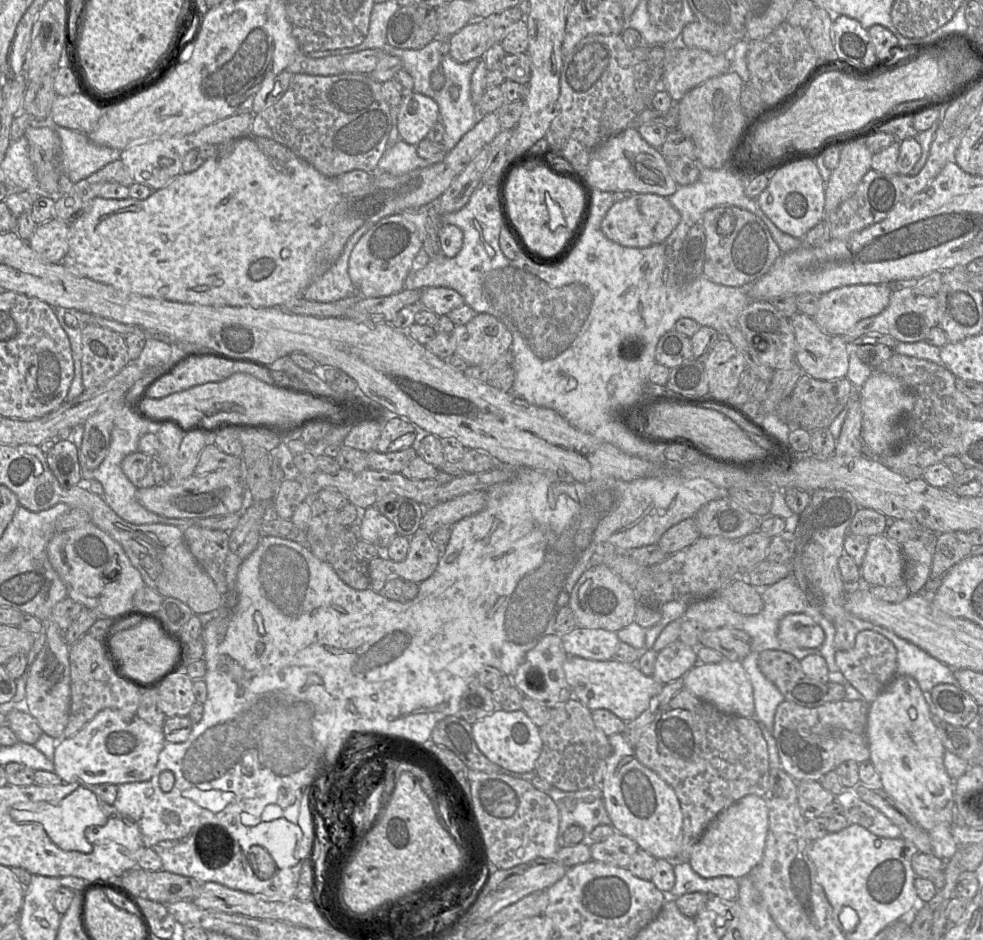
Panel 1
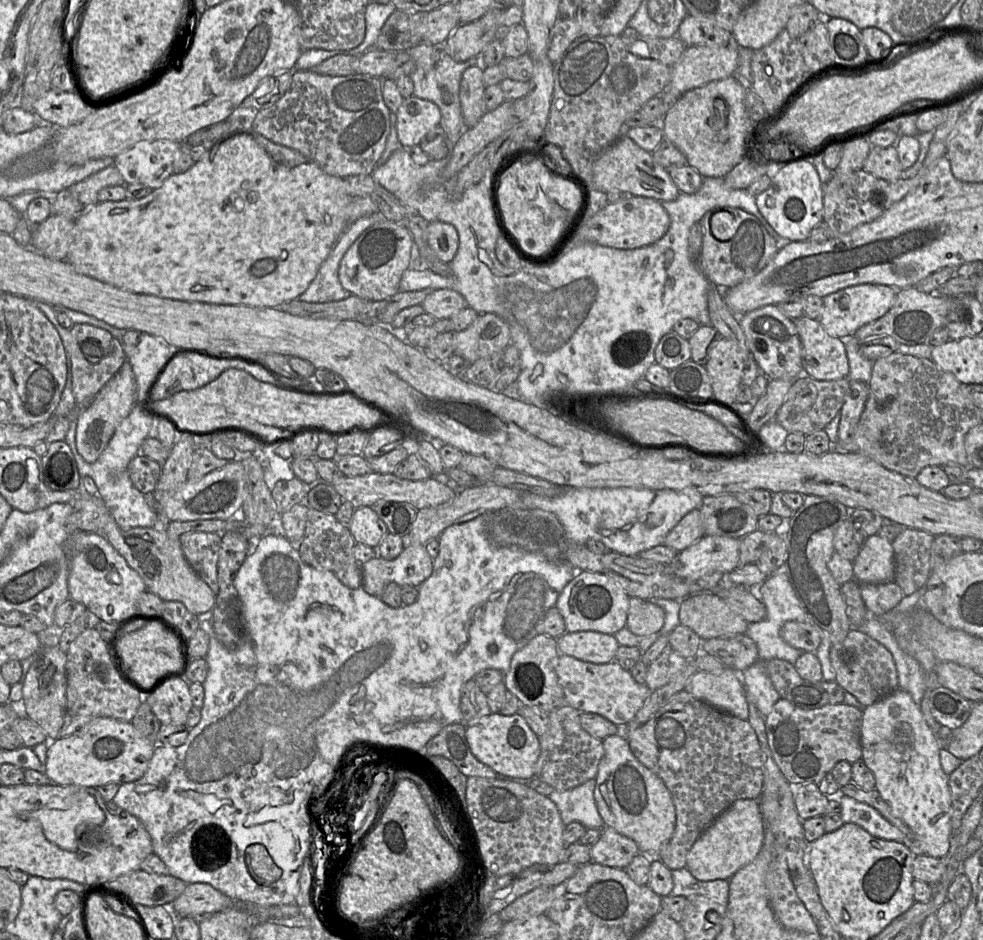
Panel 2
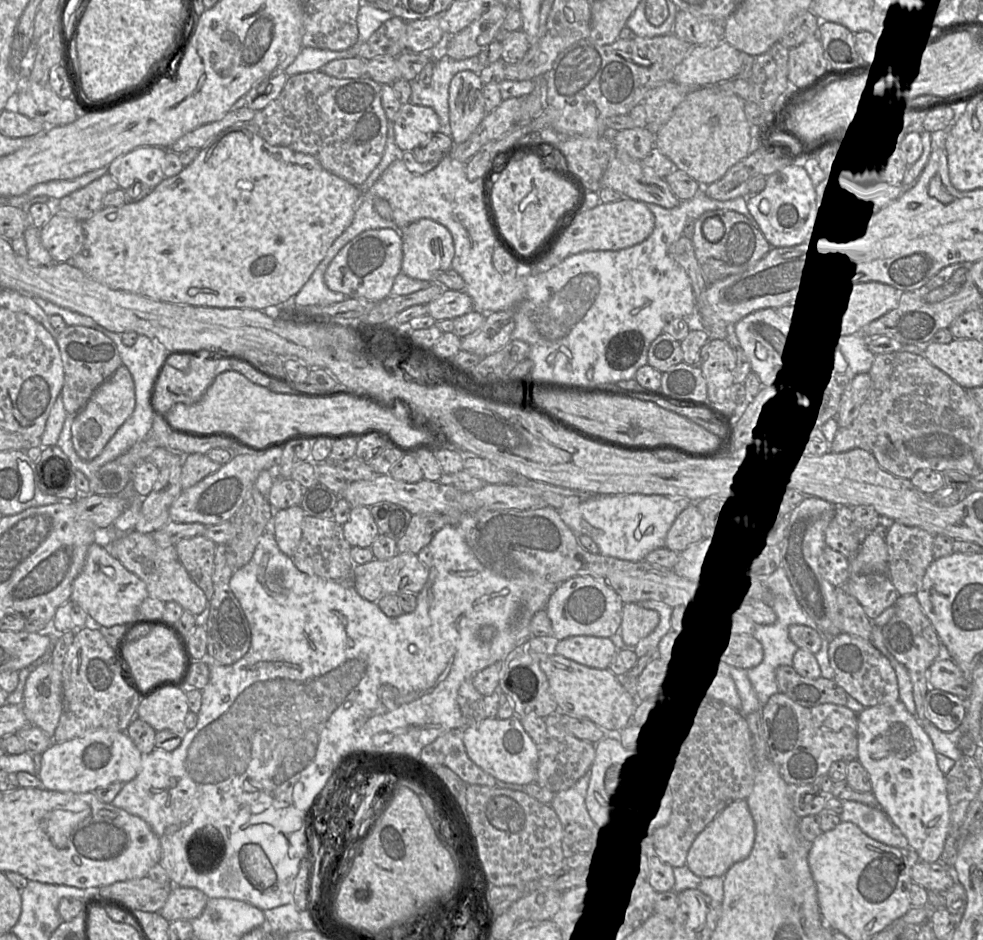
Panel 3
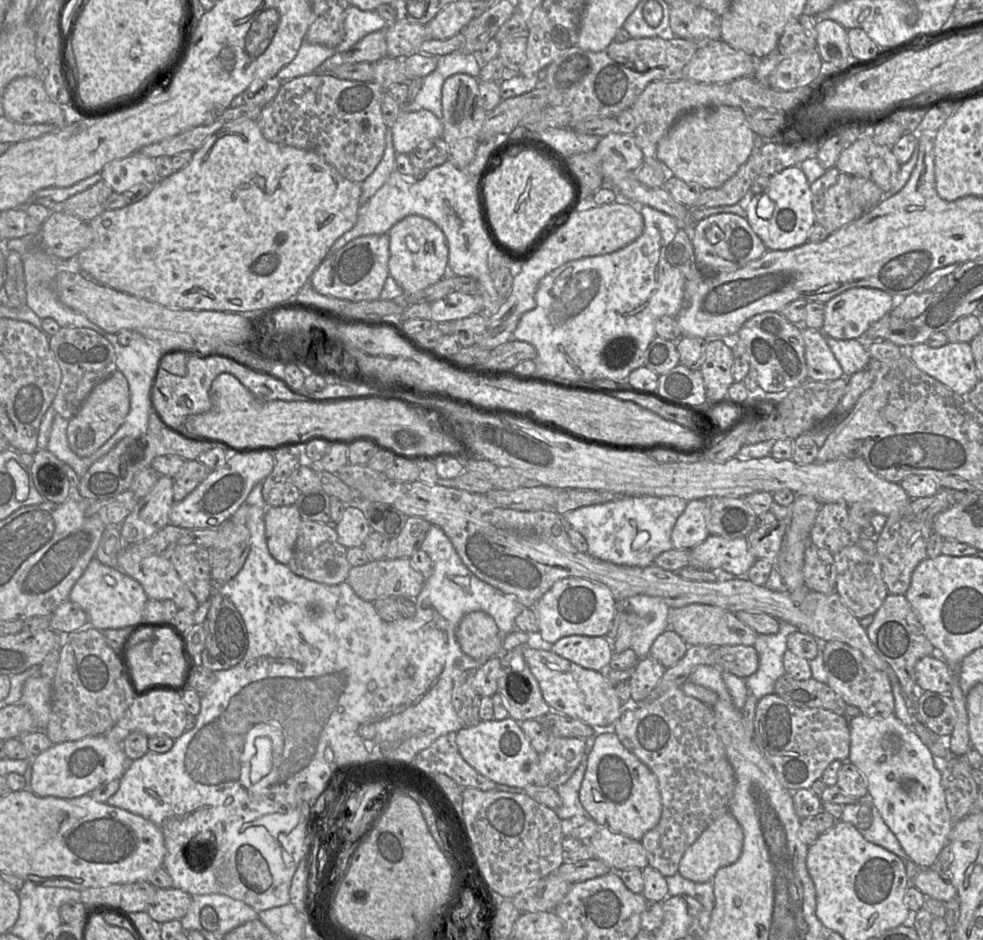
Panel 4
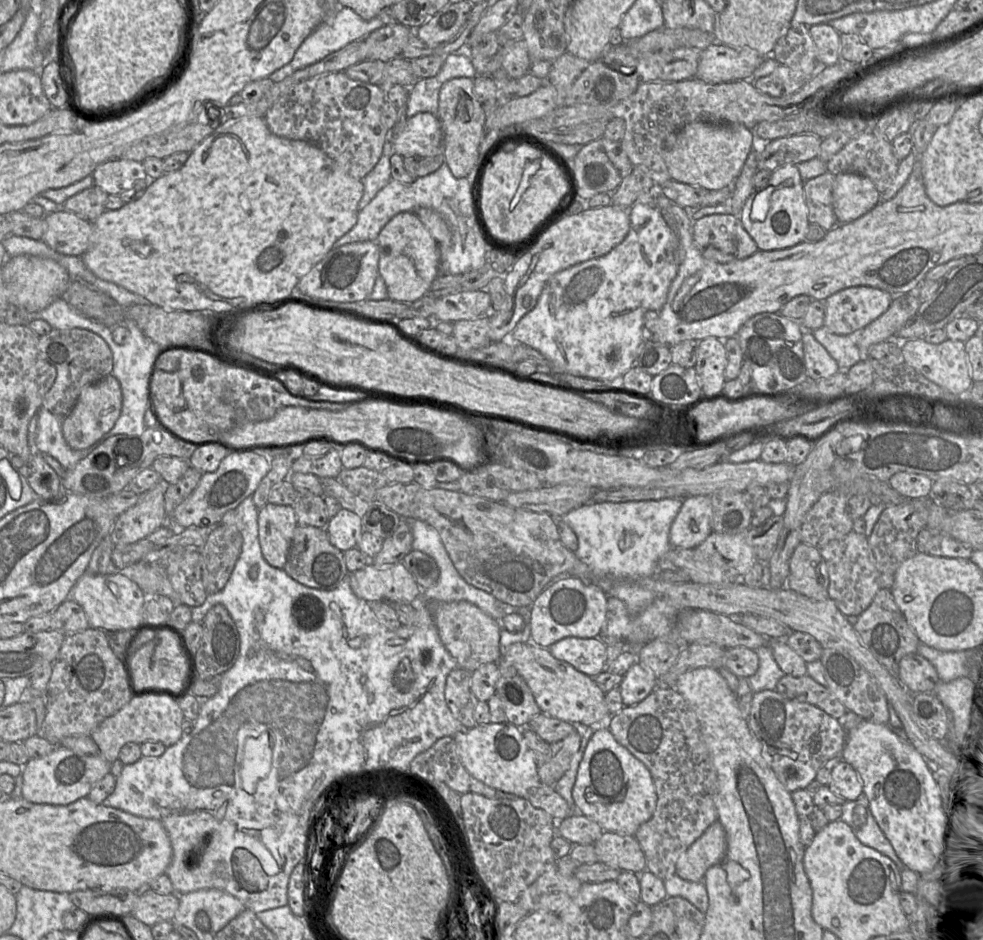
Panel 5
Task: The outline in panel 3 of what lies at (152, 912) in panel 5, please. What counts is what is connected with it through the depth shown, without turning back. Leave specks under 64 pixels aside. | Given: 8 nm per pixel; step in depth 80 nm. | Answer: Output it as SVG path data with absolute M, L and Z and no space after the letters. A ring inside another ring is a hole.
M174 886L159 913L168 922L193 920L202 913L208 899L196 888Z

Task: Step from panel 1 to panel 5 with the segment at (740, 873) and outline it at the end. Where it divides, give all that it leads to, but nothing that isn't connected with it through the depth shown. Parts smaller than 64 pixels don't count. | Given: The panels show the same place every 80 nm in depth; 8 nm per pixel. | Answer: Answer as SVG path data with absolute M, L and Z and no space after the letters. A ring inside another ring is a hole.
M716 820L676 862L676 874L689 881L703 881L706 871L719 863L727 849L726 832Z

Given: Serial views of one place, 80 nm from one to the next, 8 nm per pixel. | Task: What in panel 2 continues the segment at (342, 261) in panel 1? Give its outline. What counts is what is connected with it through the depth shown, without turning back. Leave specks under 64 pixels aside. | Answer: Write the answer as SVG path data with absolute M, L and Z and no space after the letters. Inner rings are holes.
M377 212L361 217L347 227L321 264L315 278L298 299L305 302L324 303L343 300L352 295L339 281L338 270L341 259L365 230L382 220L386 219Z

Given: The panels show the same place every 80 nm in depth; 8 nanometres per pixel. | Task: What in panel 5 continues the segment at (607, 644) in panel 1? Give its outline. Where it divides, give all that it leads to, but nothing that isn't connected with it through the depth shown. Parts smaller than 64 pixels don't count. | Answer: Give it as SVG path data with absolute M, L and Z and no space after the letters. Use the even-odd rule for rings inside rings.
M566 637L548 647L548 651L592 678L604 671L607 645L599 637Z

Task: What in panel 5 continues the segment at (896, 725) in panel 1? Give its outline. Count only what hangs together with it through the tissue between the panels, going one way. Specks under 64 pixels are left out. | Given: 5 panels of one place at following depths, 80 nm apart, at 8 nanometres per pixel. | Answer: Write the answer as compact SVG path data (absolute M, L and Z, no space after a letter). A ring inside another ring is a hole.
M866 719L847 733L841 757L858 773L863 784L863 793L869 800L872 815L897 856L915 872L930 868L943 855L949 815L943 804L939 785L930 773L924 757L910 742L900 739L888 723L879 724Z

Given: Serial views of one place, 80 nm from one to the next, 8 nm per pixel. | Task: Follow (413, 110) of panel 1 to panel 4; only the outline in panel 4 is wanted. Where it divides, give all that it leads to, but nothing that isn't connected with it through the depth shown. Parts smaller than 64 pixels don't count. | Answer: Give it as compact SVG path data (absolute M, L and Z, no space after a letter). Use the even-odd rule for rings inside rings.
M429 110L401 111L392 127L392 139L397 154L410 154L419 147L432 147L435 140L443 137L442 122Z

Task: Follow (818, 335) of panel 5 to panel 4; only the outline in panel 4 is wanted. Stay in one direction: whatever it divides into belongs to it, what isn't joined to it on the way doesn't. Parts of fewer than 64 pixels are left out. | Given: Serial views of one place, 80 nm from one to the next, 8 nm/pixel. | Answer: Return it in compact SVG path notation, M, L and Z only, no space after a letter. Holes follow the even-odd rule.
M825 335L825 340L841 365L845 377L868 368L871 357L865 337L838 340Z

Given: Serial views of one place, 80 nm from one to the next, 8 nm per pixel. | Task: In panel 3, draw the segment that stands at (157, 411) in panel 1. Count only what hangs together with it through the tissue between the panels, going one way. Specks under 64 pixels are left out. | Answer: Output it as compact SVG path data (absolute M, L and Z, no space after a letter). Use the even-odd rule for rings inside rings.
M236 371L220 373L196 403L177 403L165 414L176 428L212 432L227 431L256 446L280 440L295 432L338 434L347 431L379 432L403 446L426 440L427 434L412 428L403 409L390 411L348 395L314 398L273 392Z

